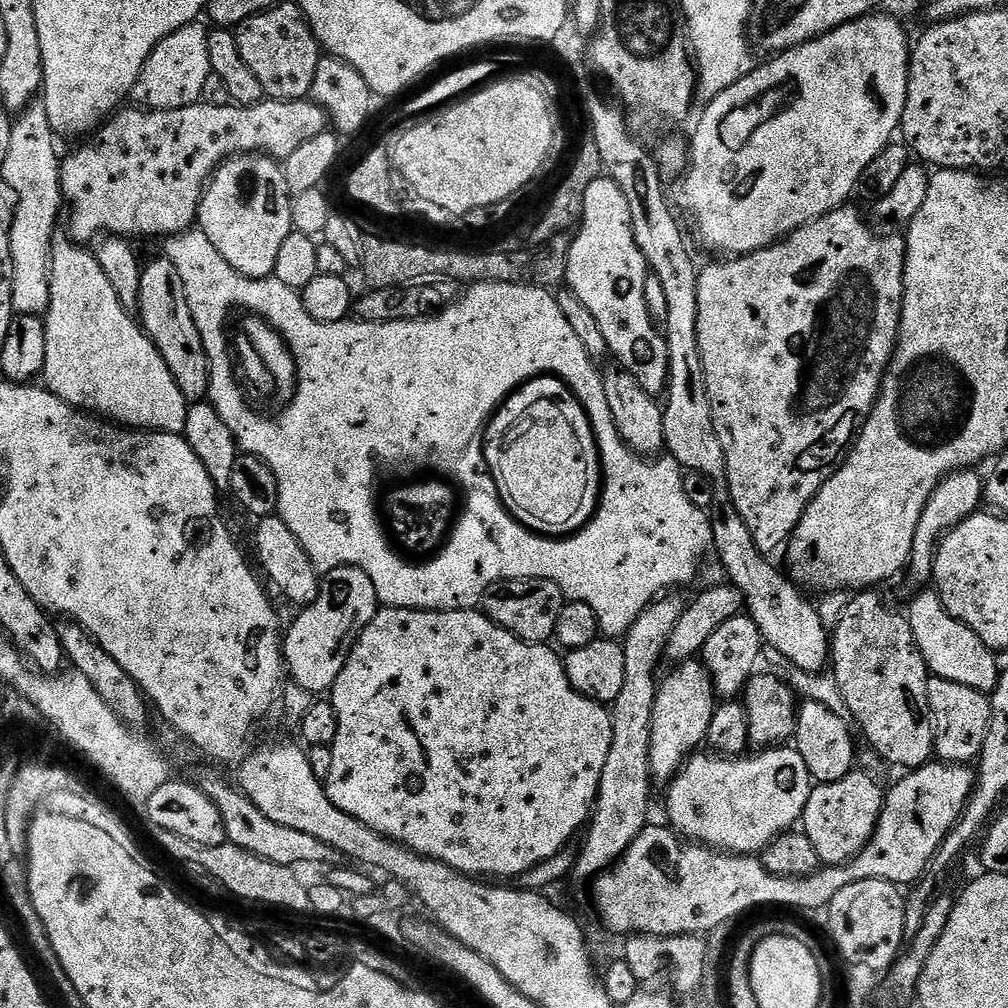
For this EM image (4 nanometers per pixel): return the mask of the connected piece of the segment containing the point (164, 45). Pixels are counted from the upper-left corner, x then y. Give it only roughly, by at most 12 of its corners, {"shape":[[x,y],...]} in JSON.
{"shape":[[182,26],[153,50],[131,99],[185,108],[212,73],[209,29]]}

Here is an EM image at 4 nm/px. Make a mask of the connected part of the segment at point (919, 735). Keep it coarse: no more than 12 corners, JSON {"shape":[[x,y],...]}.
{"shape":[[860,590],[830,632],[855,727],[911,770],[934,756],[910,622]]}

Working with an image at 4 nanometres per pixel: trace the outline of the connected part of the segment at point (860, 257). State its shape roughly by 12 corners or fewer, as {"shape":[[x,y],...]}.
{"shape":[[853,206],[701,267],[728,492],[785,547],[896,353]]}

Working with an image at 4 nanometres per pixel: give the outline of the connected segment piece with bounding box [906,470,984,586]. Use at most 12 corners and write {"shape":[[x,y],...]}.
{"shape":[[976,470],[949,472],[918,518],[907,575],[932,579],[938,541],[984,500]]}

